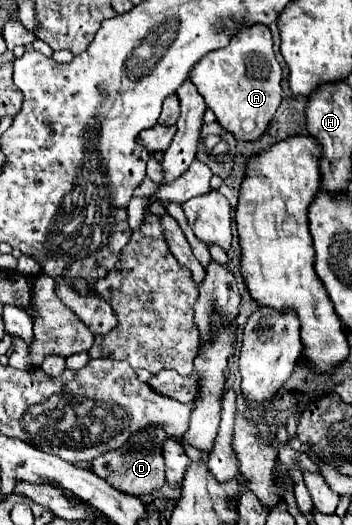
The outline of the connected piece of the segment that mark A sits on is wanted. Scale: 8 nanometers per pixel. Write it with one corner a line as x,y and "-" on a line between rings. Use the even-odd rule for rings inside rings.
252,24
250,28
238,30
232,38
230,44
222,50
214,50
206,54
192,70
190,70
190,80
198,88
200,96
206,100
206,106
216,114
216,120
232,132
240,140
258,140
268,122
272,120
274,112
278,110
282,102
282,66
278,64
274,50
272,50
272,34
266,24

